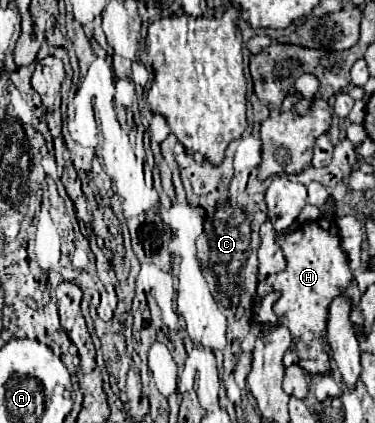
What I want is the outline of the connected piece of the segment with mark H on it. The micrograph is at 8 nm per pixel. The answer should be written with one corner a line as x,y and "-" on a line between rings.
321,217
317,221
305,223
295,231
277,235
277,243
287,259
287,269
273,277
267,277
257,287
257,299
269,291
279,291
281,297
275,303
275,313
279,321
289,327
293,343
285,353
285,367
301,365
307,373
327,373
329,371
329,345
327,345
327,305
351,283
353,273
349,269
347,255
341,247
339,229
333,219

